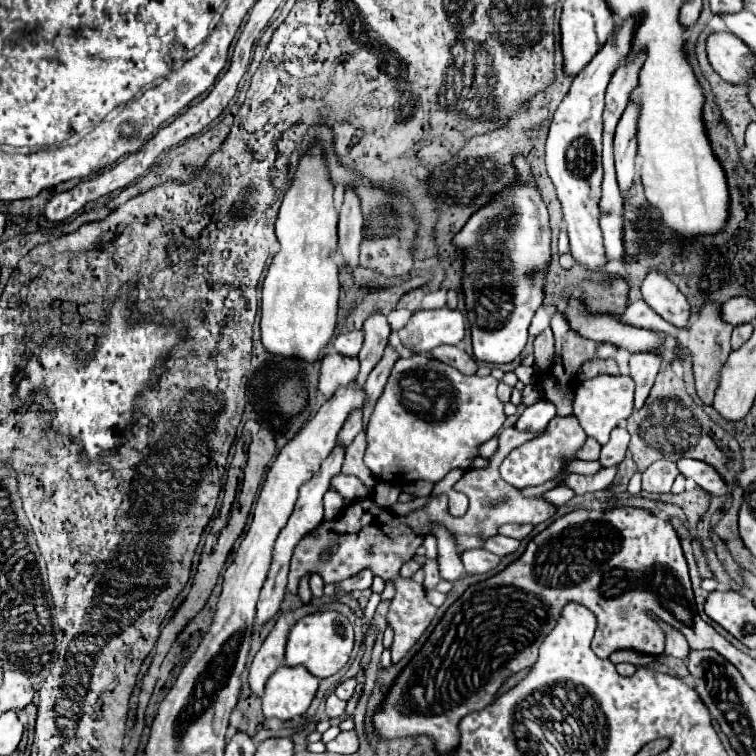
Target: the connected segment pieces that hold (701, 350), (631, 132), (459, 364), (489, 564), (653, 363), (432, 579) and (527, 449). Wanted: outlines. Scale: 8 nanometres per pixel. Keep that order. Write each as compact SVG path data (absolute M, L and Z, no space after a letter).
M705 304L699 318L695 320L695 324L687 332L687 350L691 352L693 372L695 372L695 390L697 390L697 396L701 398L703 404L709 404L709 406L713 404L713 396L715 396L715 390L719 384L721 368L731 352L731 344L729 344L731 330L733 328L721 320L719 310L713 304Z
M629 102L615 132L615 168L617 182L625 194L635 178L635 156L637 156L637 104Z
M441 346L429 354L433 354L433 358L437 360L445 360L445 364L453 364L453 368L457 368L459 372L465 372L465 374L477 372L477 362L459 346Z
M485 548L467 550L467 552L463 552L461 560L463 560L463 564L465 564L465 572L467 572L467 574L485 574L485 572L493 570L493 568L501 562L499 556L491 554L491 552L485 550Z
M635 354L631 356L629 360L629 368L631 368L631 378L635 380L635 410L639 410L647 396L649 396L649 390L655 382L655 376L659 372L659 366L661 366L661 356L659 354Z
M427 560L423 564L423 570L425 570L425 582L423 582L423 586L425 586L425 590L433 590L439 584L439 580L441 580L437 562L435 560Z
M555 416L545 434L539 438L533 438L529 442L525 442L523 446L515 448L501 464L501 476L505 482L509 482L515 488L525 488L525 486L539 486L547 480L553 480L555 476L559 476L563 472L563 468L567 466L569 460L575 460L575 452L583 446L585 442L585 432L579 428L579 422L575 420L575 416L571 418L561 418Z

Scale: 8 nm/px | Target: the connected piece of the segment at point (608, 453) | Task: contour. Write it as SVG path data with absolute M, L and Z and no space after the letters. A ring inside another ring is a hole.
M621 426L613 428L609 442L601 448L601 456L599 456L601 466L617 466L625 458L627 444L629 444L629 432Z

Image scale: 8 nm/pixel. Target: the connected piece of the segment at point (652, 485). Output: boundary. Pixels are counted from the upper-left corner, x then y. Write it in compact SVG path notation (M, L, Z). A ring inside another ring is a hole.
M657 460L643 472L643 490L653 494L665 494L671 492L673 480L677 478L679 470L675 462L671 460Z

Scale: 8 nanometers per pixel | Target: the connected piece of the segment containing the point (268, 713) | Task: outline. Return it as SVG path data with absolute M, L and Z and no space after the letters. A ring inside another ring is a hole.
M277 668L277 672L265 684L265 718L279 718L287 722L295 716L303 716L317 694L317 686L319 678L309 674L305 668Z

